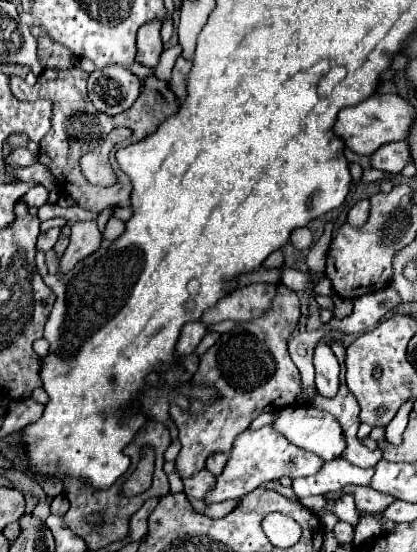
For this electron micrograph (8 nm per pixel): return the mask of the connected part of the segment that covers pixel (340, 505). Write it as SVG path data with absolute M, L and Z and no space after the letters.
M343 495L339 499L330 500L329 505L319 512L319 516L323 517L328 513L335 513L341 521L351 523L353 527L357 527L357 523L359 523L359 521L353 521L353 519L357 519L357 509L355 509L355 503L353 503L351 495Z

